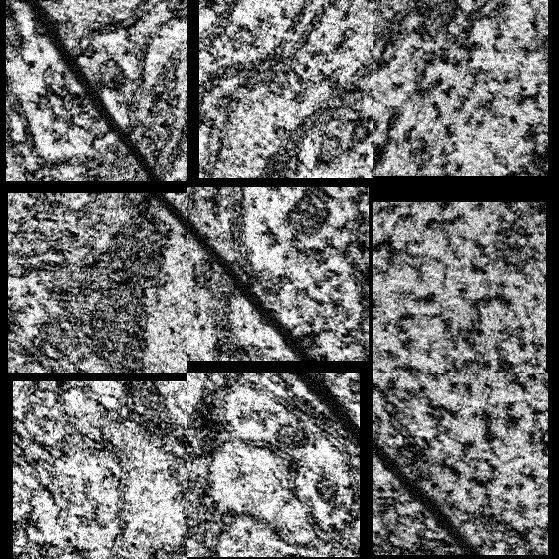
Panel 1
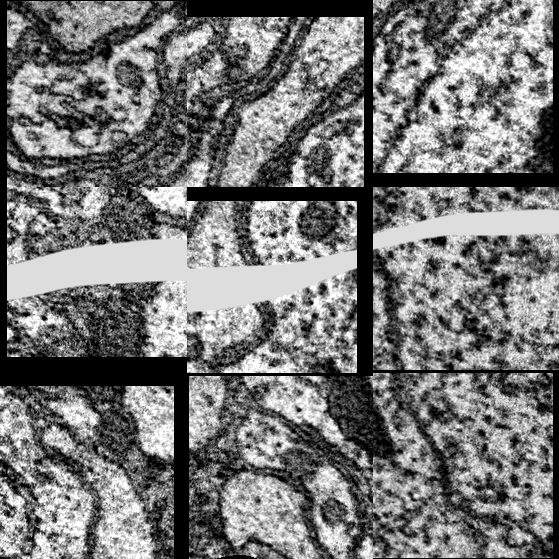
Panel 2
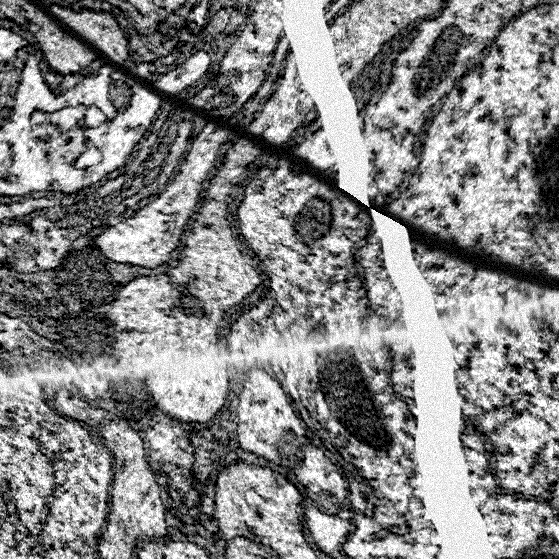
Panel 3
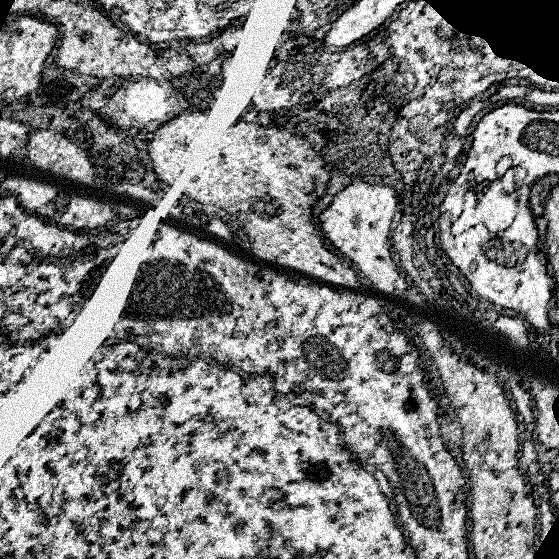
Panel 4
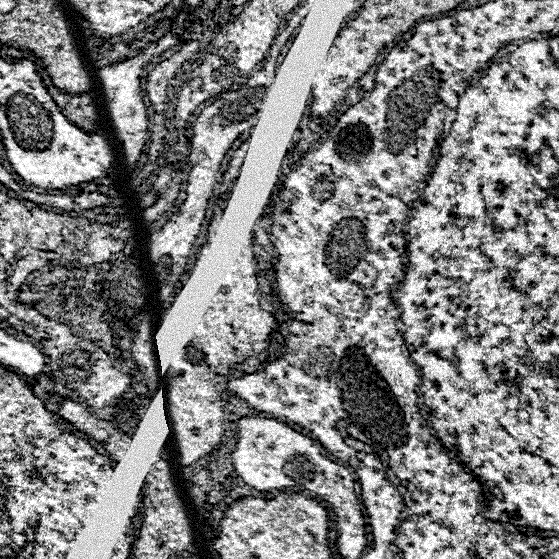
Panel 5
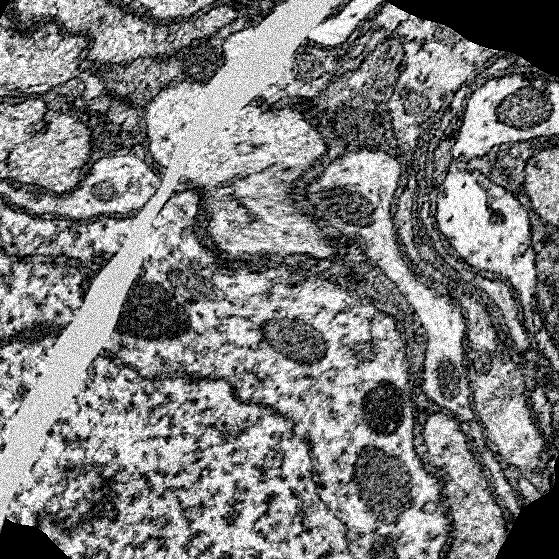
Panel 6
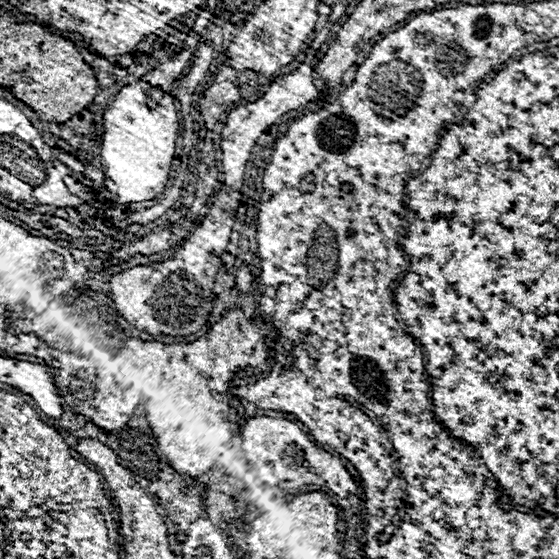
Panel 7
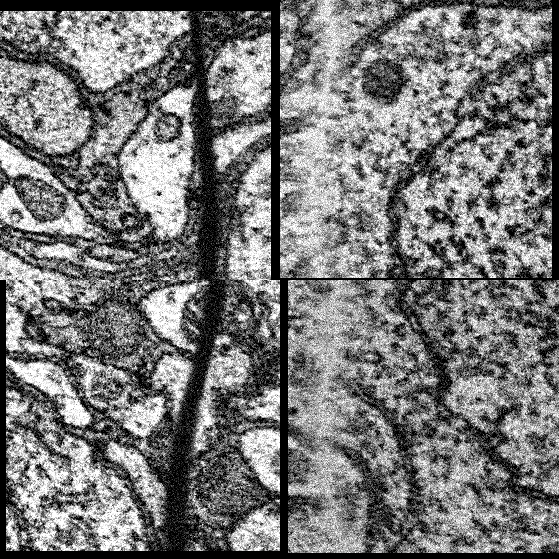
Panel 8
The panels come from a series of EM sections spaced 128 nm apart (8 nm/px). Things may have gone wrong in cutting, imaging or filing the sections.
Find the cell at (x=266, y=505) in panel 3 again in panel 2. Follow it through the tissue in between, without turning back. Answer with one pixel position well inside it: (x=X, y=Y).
(x=256, y=507)

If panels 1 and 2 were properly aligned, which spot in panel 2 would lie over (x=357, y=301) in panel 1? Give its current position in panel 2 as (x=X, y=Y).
(x=382, y=306)

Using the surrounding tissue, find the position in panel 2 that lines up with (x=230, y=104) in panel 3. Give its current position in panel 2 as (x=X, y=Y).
(x=246, y=78)

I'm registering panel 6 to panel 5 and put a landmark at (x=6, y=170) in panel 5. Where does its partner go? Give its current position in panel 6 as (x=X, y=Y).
(x=507, y=74)

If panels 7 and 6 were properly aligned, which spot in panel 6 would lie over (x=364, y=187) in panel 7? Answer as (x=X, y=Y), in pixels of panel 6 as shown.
(x=322, y=400)

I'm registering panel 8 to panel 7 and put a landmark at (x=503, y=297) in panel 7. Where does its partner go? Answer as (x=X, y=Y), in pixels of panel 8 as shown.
(x=502, y=286)

